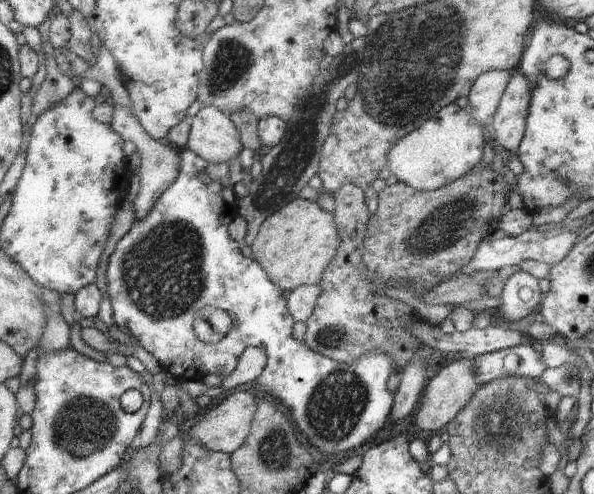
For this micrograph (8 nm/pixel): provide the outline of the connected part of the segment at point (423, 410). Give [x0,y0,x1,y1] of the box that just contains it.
[415,359,482,433]

